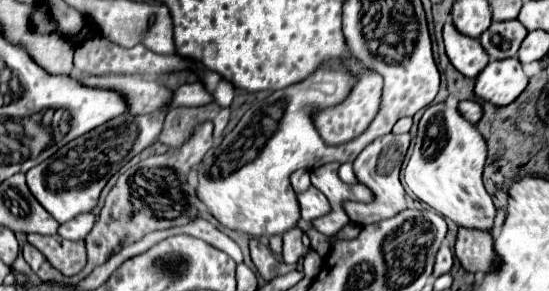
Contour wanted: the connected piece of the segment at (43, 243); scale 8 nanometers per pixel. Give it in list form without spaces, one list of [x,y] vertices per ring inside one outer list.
[[[32,233],[28,235],[28,243],[34,245],[46,257],[46,261],[62,275],[76,275],[86,265],[84,241],[66,241],[60,235],[40,237]]]

